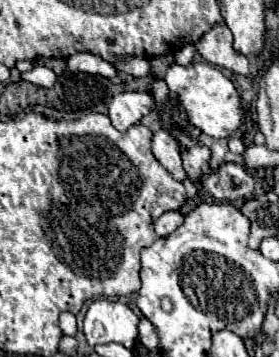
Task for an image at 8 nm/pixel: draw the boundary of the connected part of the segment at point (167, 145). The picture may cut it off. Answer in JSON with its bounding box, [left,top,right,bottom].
[153,129,187,181]

